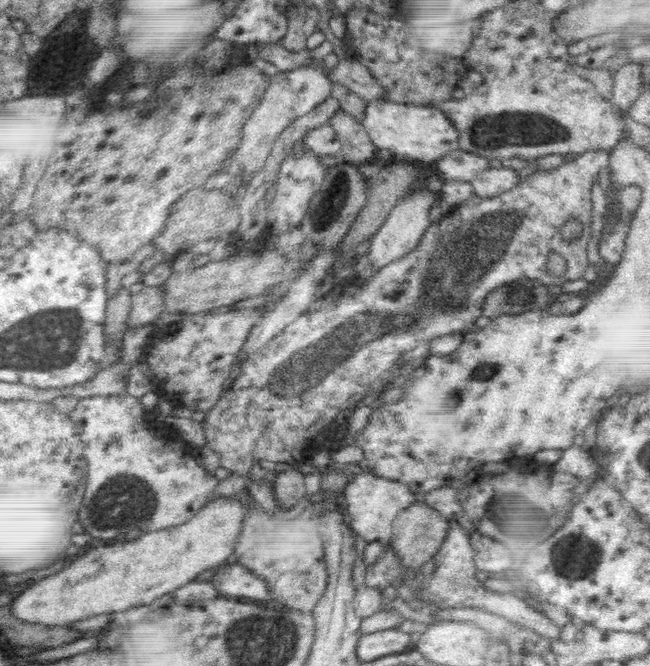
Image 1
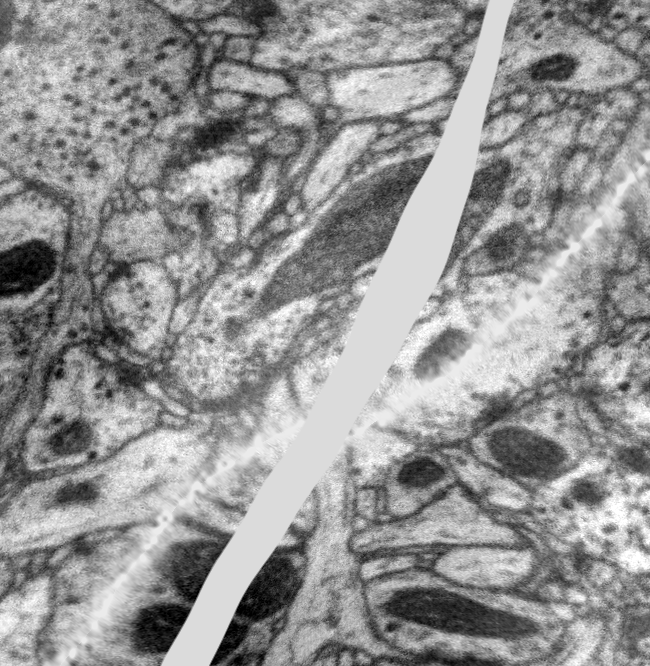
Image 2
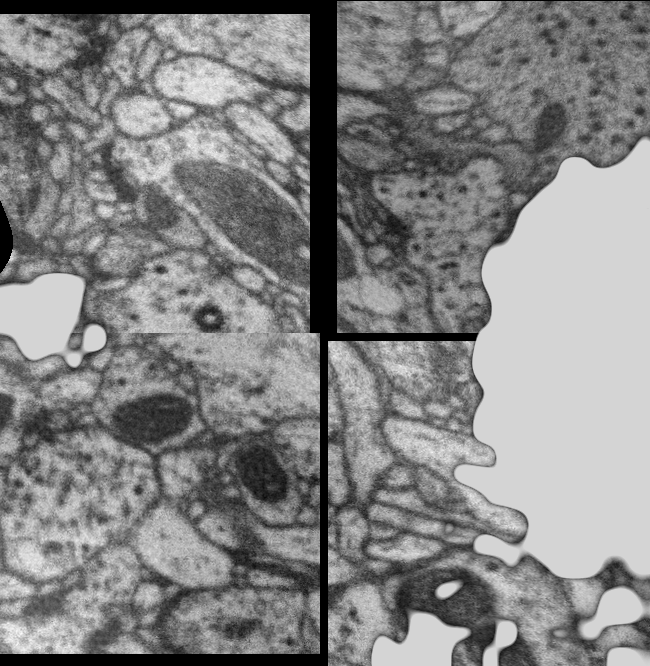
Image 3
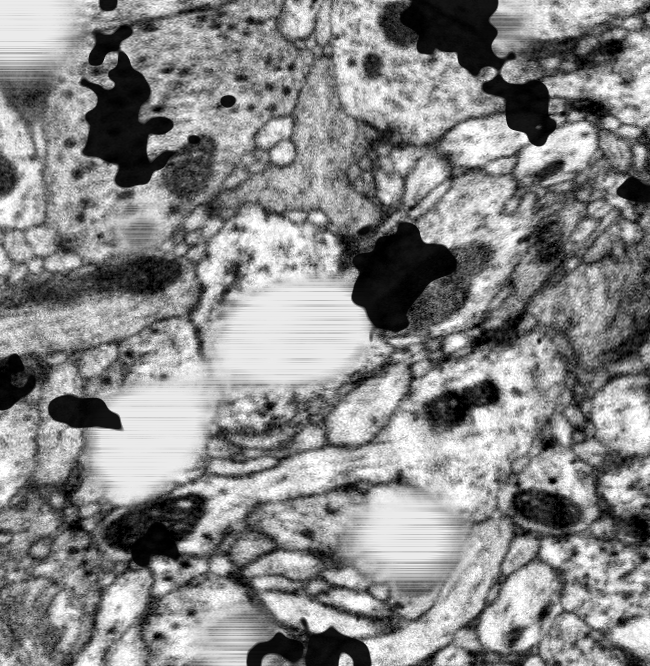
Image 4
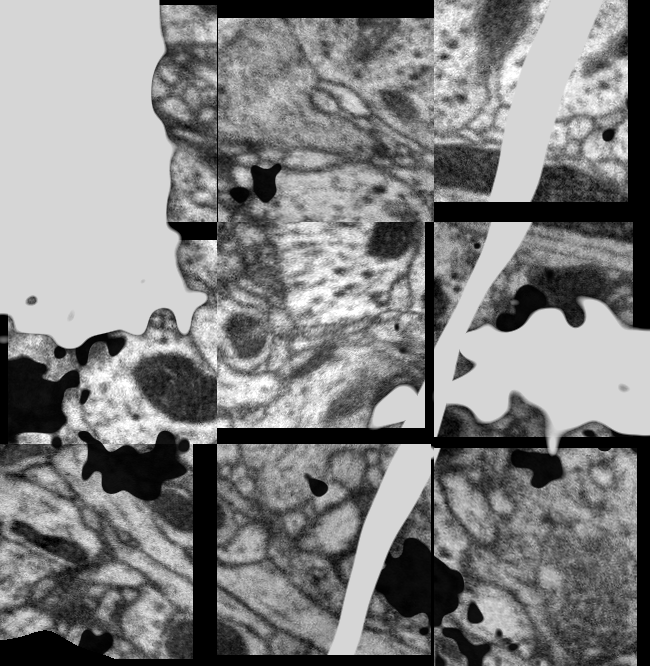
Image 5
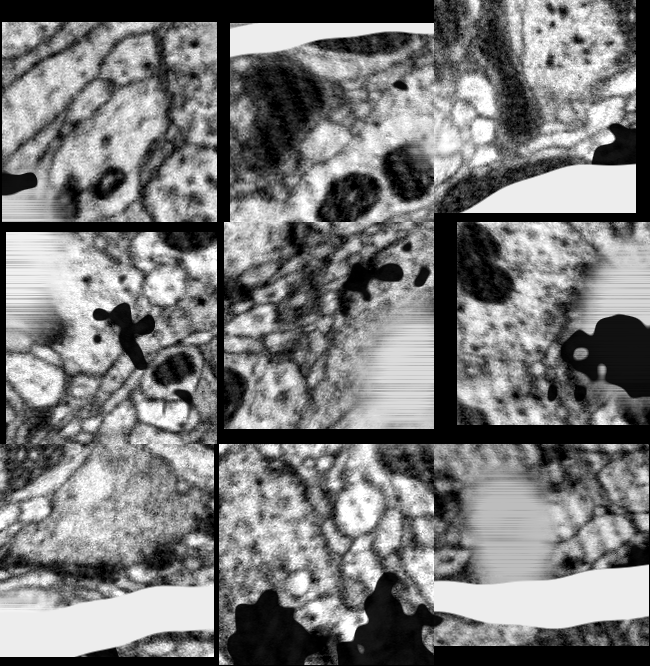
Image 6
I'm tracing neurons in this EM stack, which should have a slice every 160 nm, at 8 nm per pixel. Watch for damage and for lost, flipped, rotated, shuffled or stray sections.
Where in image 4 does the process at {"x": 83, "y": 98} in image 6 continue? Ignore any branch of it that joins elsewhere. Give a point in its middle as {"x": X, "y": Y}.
{"x": 523, "y": 549}

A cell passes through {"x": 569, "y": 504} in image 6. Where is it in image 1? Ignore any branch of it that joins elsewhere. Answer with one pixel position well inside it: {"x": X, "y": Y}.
{"x": 417, "y": 134}

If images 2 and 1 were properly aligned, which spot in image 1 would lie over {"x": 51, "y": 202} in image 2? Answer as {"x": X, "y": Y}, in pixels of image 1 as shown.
{"x": 74, "y": 271}

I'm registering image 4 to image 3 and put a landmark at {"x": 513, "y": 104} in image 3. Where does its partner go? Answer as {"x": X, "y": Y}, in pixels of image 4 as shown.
{"x": 242, "y": 143}

